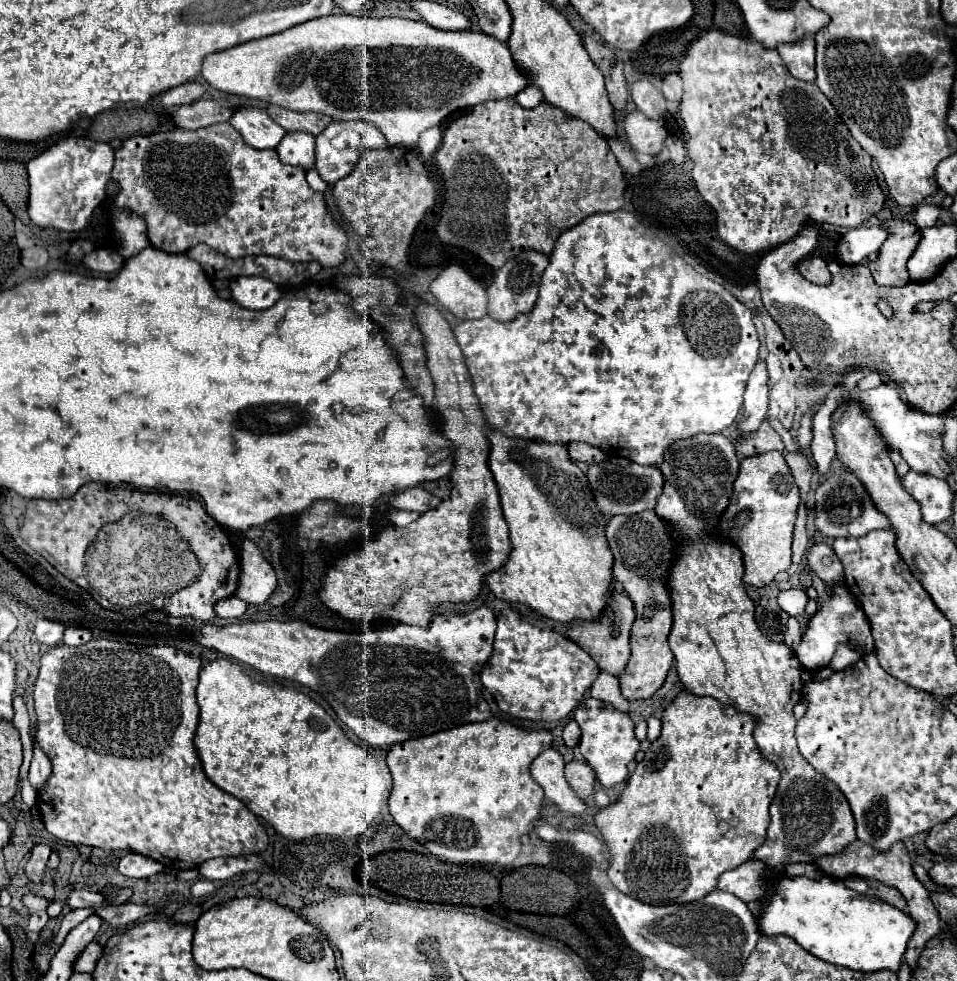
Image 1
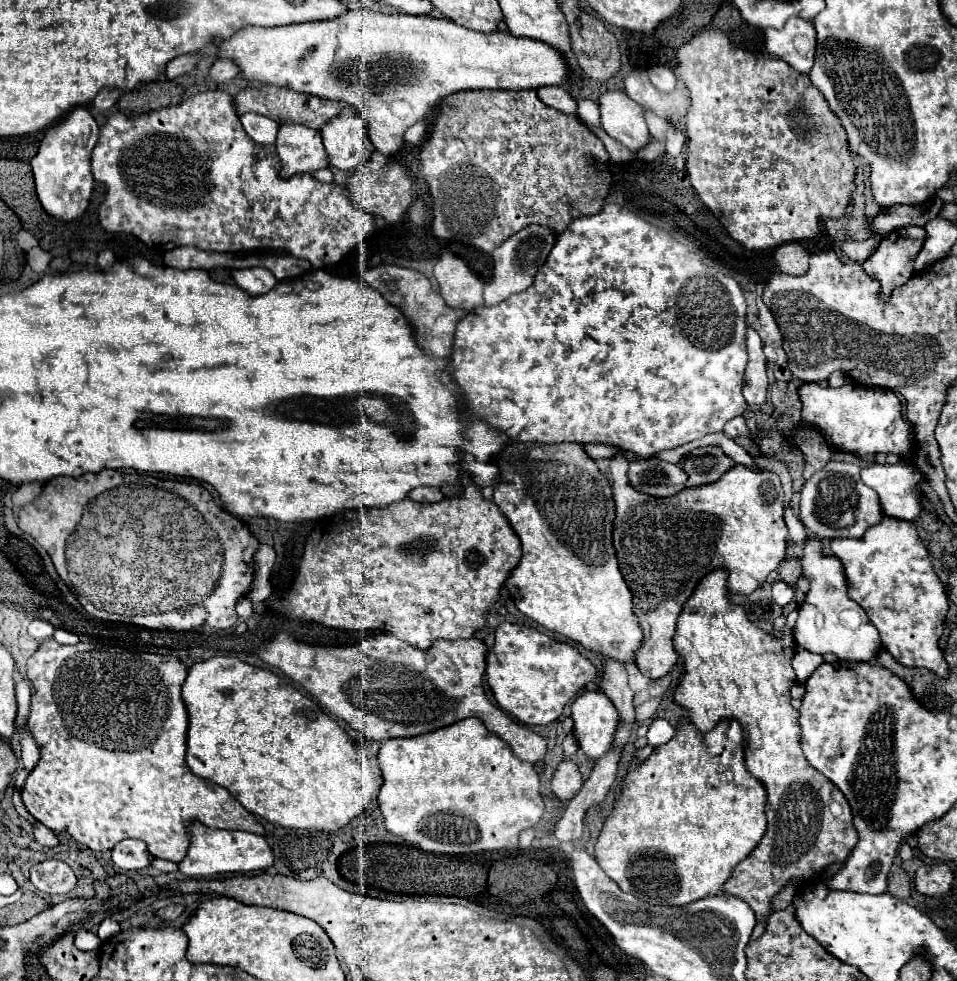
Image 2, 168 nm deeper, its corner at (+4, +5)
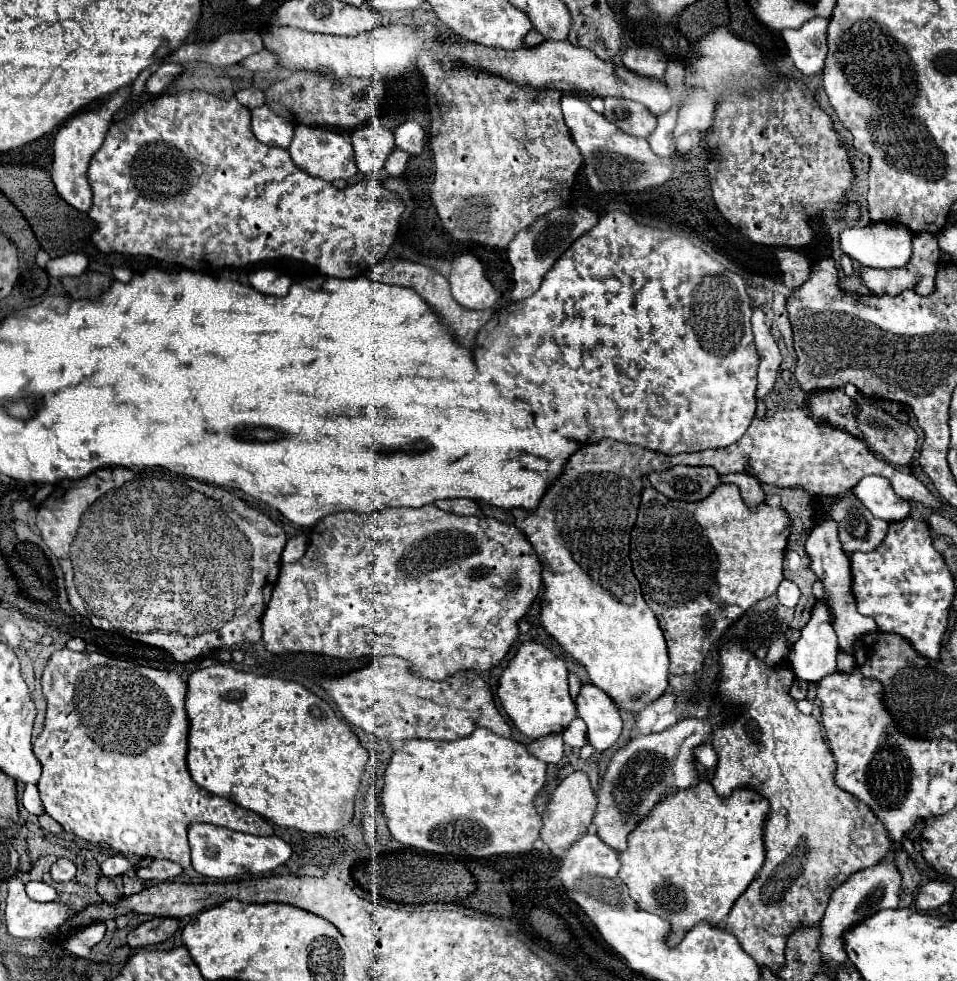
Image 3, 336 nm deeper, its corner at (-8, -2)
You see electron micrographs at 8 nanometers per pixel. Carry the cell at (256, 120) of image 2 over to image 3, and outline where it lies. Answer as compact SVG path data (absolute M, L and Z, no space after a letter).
M261 105L251 111L251 129L255 137L269 147L287 149L293 139L293 125L275 115L269 107Z

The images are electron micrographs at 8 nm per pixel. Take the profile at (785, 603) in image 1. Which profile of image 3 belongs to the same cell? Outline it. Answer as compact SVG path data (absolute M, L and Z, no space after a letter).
M783 579L781 585L779 585L779 589L777 589L777 599L779 599L779 603L785 605L785 607L795 607L797 601L799 601L799 597L801 597L799 587L797 587L793 581Z

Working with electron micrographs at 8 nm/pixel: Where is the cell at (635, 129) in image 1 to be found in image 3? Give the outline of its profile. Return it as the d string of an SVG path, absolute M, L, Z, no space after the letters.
M621 97L605 99L605 117L621 131L637 139L647 139L657 125L657 119L647 107L641 107L641 103L633 103Z

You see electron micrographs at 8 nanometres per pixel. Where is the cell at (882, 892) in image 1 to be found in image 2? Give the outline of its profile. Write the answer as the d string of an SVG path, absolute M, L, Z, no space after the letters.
M893 866L889 872L889 894L897 896L897 898L907 898L909 896L909 876L903 868Z

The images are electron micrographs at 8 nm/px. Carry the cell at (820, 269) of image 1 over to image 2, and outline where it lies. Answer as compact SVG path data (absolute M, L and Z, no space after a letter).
M797 242L781 244L779 248L775 248L773 260L775 260L775 264L777 264L777 270L783 272L783 274L801 276L801 274L805 274L807 268L809 268L809 254L807 254L807 250L801 248L801 244L797 244Z

